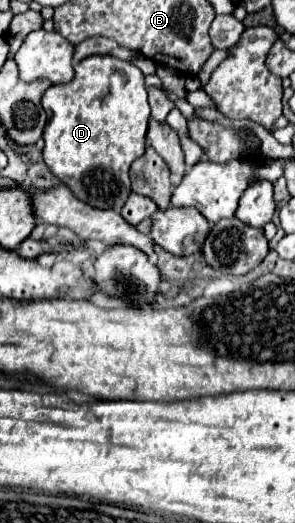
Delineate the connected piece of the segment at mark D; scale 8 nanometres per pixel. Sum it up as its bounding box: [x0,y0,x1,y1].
[42,56,150,212]

